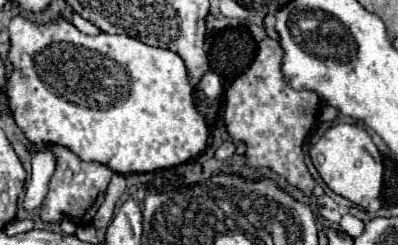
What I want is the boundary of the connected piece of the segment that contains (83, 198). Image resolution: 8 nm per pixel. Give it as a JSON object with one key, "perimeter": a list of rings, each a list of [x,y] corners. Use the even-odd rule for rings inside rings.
{"perimeter":[[[30,144],[30,154],[36,156],[36,152],[40,150],[50,150],[56,156],[56,170],[50,178],[50,186],[48,186],[48,194],[46,200],[42,202],[40,208],[40,218],[46,224],[60,224],[64,218],[70,218],[76,224],[90,224],[94,214],[98,212],[100,204],[104,202],[106,196],[106,188],[110,178],[114,176],[114,172],[104,166],[104,164],[88,164],[82,162],[72,150],[58,146],[58,144]]]}

